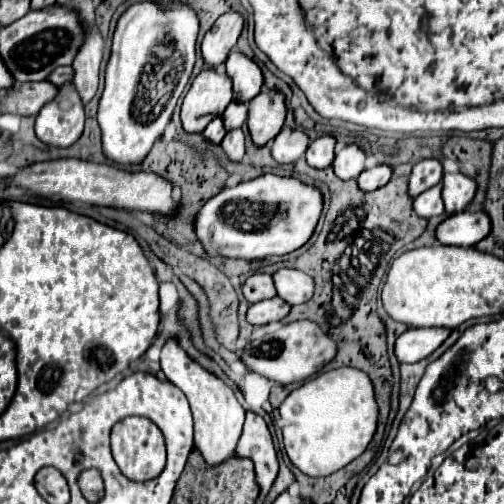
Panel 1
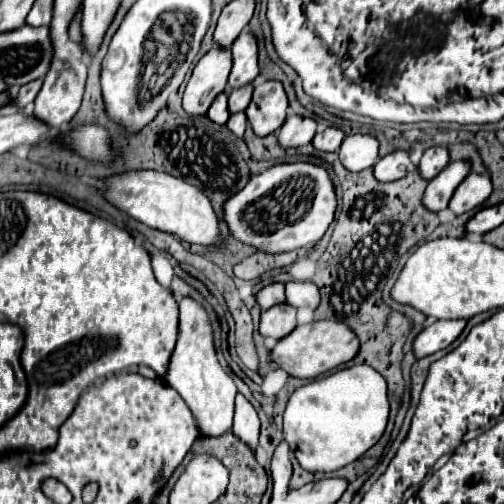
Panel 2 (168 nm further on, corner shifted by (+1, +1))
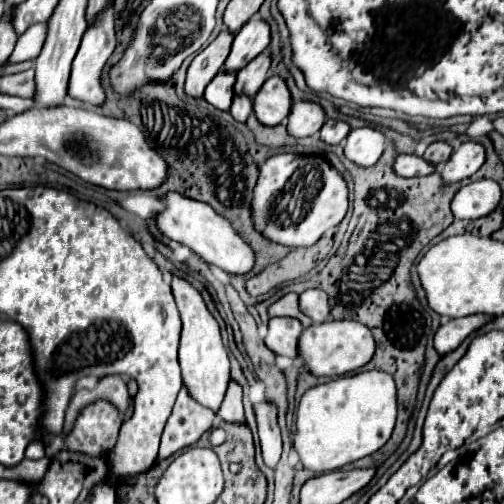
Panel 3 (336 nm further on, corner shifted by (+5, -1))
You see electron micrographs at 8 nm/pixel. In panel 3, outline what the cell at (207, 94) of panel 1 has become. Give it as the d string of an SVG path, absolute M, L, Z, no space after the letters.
M222 31L206 49L202 49L192 59L186 71L186 83L184 83L184 93L188 97L200 99L204 95L206 85L220 73L220 67L224 65L224 59L228 57L232 39L234 39L232 33Z

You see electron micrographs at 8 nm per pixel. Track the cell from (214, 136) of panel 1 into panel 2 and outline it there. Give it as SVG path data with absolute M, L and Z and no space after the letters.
M220 93L220 97L216 97L216 101L212 103L212 107L208 109L208 117L218 123L218 125L224 125L230 117L230 111L228 111L228 93Z

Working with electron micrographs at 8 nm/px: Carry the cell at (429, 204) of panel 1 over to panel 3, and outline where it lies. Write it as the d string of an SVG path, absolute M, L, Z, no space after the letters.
M462 143L454 153L452 157L448 159L448 163L444 163L440 167L440 175L442 175L442 181L446 185L454 185L458 181L464 181L468 179L470 175L474 175L482 163L484 163L484 147L478 145L478 143Z

